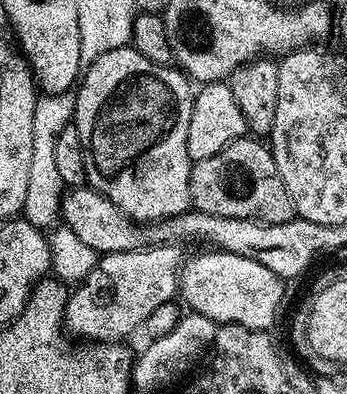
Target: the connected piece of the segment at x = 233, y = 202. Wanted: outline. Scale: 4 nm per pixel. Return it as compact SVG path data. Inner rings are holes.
M256 137L230 141L230 145L214 153L214 157L206 157L206 161L193 163L190 173L190 193L192 194L192 207L202 213L210 213L214 217L253 219L259 223L285 223L297 218L294 201L290 201L290 193L286 193L282 173L278 173L278 165L274 165L271 146Z

